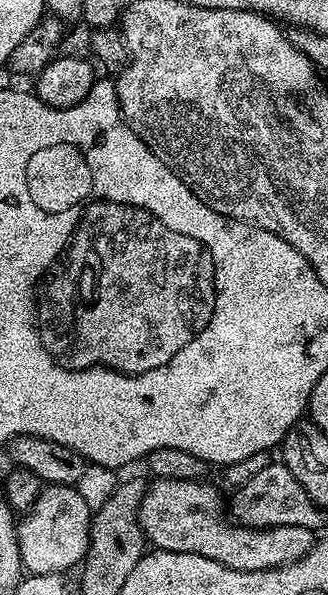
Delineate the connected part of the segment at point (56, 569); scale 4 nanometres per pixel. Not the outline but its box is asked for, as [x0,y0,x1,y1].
[17,486,91,575]

